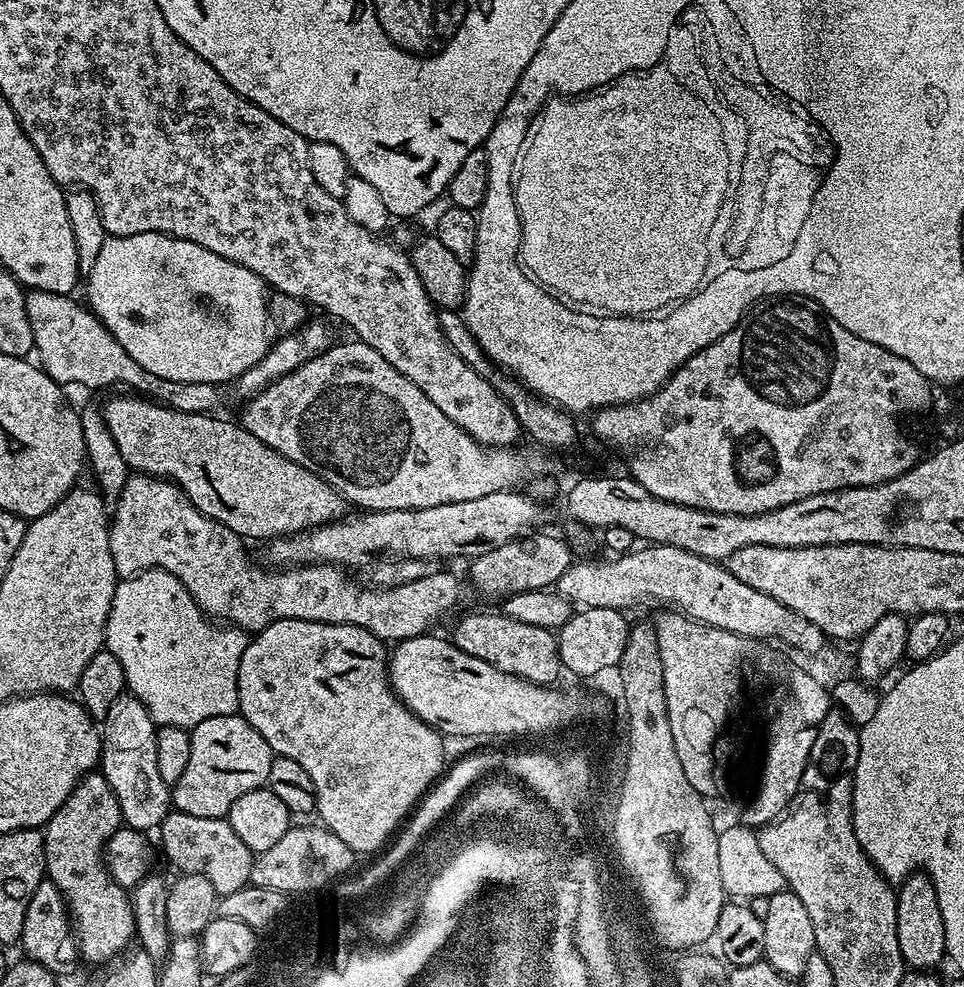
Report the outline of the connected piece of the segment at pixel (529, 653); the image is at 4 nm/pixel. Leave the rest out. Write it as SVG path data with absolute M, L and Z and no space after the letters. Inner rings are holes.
M496 610L496 612L472 612L469 616L464 616L456 624L456 629L450 633L450 639L453 644L458 646L458 650L466 650L466 654L474 654L474 658L482 658L482 662L490 662L490 666L498 666L498 670L502 670L506 674L514 674L518 678L523 680L529 680L532 684L538 684L541 686L552 686L557 683L556 680L562 673L562 665L560 662L560 646L558 643L558 636L553 629L543 628L542 626L529 626L527 622L518 622L514 618L504 615L503 611Z

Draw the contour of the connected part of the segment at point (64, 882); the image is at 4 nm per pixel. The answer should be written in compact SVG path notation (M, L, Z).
M89 774L80 779L72 793L62 802L60 809L48 820L42 831L44 833L44 871L47 879L58 886L64 895L70 923L78 941L78 952L92 964L107 965L115 961L133 943L136 934L136 923L132 913L132 902L129 893L112 881L108 867L104 864L104 844L122 827L118 798L110 790L110 782L102 774Z

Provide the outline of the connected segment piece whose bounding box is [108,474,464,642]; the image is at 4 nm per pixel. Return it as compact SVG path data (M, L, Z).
M129 475L111 513L108 537L117 577L123 578L145 572L147 568L166 570L174 574L174 578L178 578L182 586L186 586L186 590L190 590L194 602L198 602L200 609L209 617L242 628L249 634L260 632L279 620L313 620L323 624L362 626L370 630L370 634L374 634L379 640L399 642L406 638L425 635L431 629L428 627L438 623L459 602L460 595L464 592L459 578L447 570L393 588L379 586L367 588L366 585L351 580L344 573L347 571L343 567L323 562L288 566L283 570L267 572L248 557L242 537L234 534L234 530L222 526L222 522L211 520L206 514L199 512L176 483L162 480L159 476Z

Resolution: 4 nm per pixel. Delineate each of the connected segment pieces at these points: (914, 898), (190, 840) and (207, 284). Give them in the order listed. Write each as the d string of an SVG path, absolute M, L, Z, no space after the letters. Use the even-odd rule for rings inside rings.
M917 870L899 881L896 888L896 925L898 926L898 950L902 950L905 965L912 970L932 970L935 964L945 963L946 926L942 918L942 906L938 906L938 890L923 870Z
M169 811L168 817L158 829L160 844L164 847L164 856L177 868L180 874L202 874L208 878L217 897L234 894L234 890L247 888L252 869L253 853L234 834L234 830L224 818L198 818L194 814Z
M147 232L146 234L130 234L129 236L108 236L105 244L102 246L102 250L98 253L97 262L94 263L93 269L86 277L86 283L88 283L89 300L87 300L87 303L90 305L92 312L99 317L99 320L108 328L110 334L112 334L114 338L122 344L122 349L126 350L126 353L130 354L130 358L135 362L138 362L138 365L142 366L143 370L149 371L150 374L158 374L159 378L170 379L171 382L178 383L212 383L223 385L227 382L226 380L229 380L229 382L235 381L244 371L249 370L256 362L262 359L269 350L269 297L267 295L264 296L264 291L266 291L264 279L258 274L254 274L254 270L250 270L246 266L238 266L238 262L230 262L226 258L222 258L218 254L214 254L210 250L206 250L202 246L198 246L189 240L173 238L166 232ZM176 278L178 278L178 286L184 282L184 284L190 286L192 292L206 294L206 296L210 296L216 304L230 308L232 314L224 314L226 322L218 322L218 320L214 320L214 326L212 326L212 328L206 328L206 318L204 318L204 314L200 312L200 308L190 308L190 298L186 298L186 292L182 294L182 290L176 288ZM168 306L176 306L176 308L180 306L180 320L170 322L170 316L164 316L164 312L168 312ZM186 324L194 324L194 328L206 328L206 338L200 336L200 340L196 340L198 336L192 336L192 330L194 330L194 328L188 328Z

